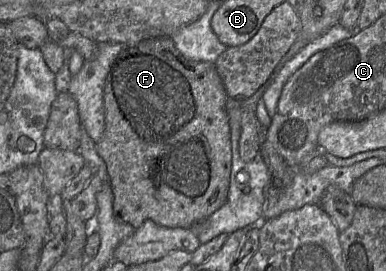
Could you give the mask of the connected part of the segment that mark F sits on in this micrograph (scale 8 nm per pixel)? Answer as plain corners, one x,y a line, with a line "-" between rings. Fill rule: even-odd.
170,37
122,46
104,86
105,128
96,143
106,164
117,220
138,229
146,220
166,228
202,223
227,201
232,166
227,92
215,65
186,59

